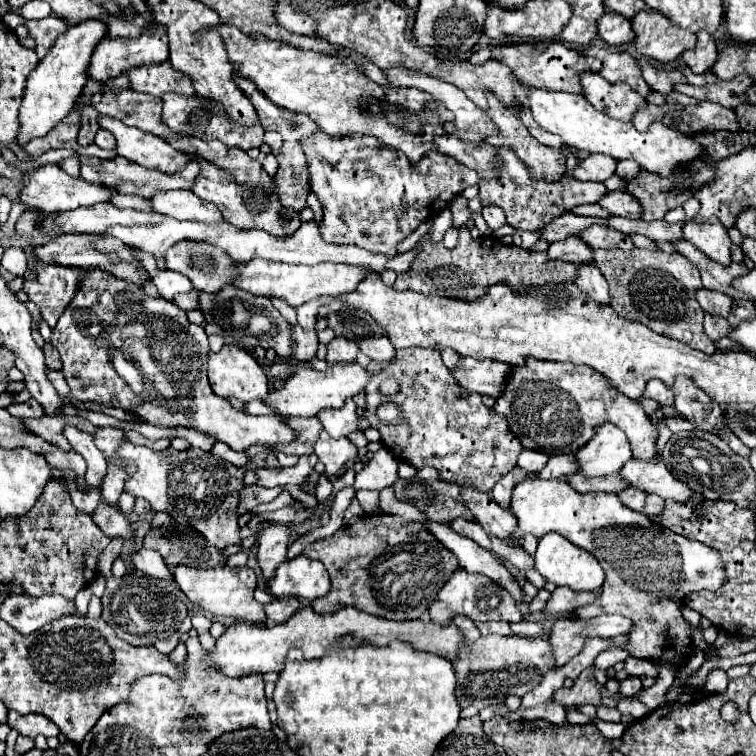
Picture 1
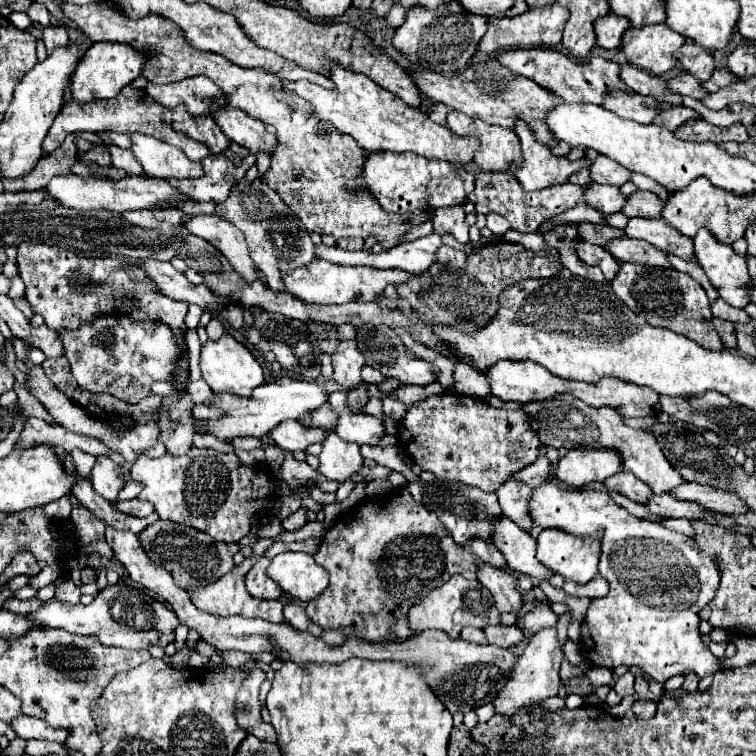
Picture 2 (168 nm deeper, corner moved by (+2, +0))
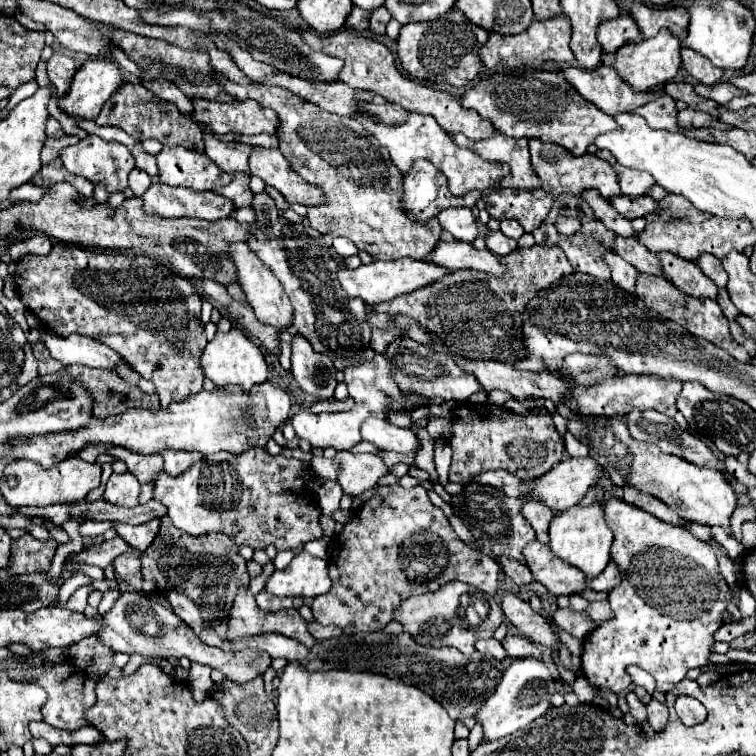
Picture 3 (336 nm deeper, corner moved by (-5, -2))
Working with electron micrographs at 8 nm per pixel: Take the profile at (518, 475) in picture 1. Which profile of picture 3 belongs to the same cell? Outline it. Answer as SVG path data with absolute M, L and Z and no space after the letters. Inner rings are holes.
M526 500L524 508L522 508L522 514L532 524L532 528L536 530L538 542L548 544L548 526L550 526L550 520L552 520L554 512L548 506L544 506L542 502Z

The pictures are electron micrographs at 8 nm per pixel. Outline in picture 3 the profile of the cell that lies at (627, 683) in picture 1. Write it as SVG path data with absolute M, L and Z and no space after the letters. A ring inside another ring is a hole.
M628 692L626 700L628 700L628 706L630 706L630 714L636 718L636 726L642 730L642 722L646 720L646 706L636 698L634 692Z

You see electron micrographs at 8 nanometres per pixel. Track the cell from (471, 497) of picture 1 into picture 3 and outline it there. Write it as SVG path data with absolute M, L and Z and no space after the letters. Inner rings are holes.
M532 542L524 548L524 556L528 560L528 568L534 578L542 582L554 596L562 594L580 594L588 586L584 584L586 576L578 568L564 564L558 556L552 556L552 550L540 542Z

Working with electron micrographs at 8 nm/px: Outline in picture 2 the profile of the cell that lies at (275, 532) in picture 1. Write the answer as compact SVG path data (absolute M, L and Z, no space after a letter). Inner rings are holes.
M261 556L257 560L257 564L249 570L245 582L247 582L247 590L251 596L263 598L263 600L277 600L281 596L281 588L277 586L277 582L269 580L269 576L267 576L269 562L271 562L271 558Z

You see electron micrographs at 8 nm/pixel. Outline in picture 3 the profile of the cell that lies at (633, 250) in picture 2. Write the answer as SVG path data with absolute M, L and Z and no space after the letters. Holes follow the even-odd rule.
M668 252L658 254L658 258L662 262L664 274L684 294L696 298L712 298L712 300L718 298L718 286L712 280L708 280L708 276L694 262L680 260L678 256L672 256Z

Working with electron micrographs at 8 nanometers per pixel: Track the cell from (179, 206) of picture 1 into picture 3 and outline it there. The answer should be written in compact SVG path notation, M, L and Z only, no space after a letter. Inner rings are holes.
M232 244L232 258L236 260L236 268L238 268L238 278L240 278L240 286L256 314L256 318L264 324L270 324L278 330L286 330L292 324L292 304L288 300L288 296L284 294L280 282L276 280L276 276L260 262L260 258L246 246L246 244Z

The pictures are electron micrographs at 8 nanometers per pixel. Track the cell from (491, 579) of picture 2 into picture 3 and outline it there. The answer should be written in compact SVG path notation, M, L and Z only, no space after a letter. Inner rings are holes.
M504 592L500 600L502 600L502 610L504 610L506 618L516 626L516 630L524 638L538 642L538 644L544 644L552 650L560 648L560 640L552 632L550 624L540 614L536 614L528 602L520 600L512 592Z

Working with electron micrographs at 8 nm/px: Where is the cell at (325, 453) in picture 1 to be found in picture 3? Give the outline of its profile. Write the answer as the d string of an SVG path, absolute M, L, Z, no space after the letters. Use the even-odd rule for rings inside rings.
M340 450L336 458L342 462L338 484L342 486L342 492L352 498L374 488L378 480L388 474L384 460L376 454L352 454L348 450Z

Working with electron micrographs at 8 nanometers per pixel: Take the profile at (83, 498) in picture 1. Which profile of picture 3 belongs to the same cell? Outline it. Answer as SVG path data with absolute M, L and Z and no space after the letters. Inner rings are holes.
M130 552L132 556L130 558L122 558L120 560L114 560L114 566L116 566L116 574L126 582L130 584L132 588L136 588L138 592L142 590L142 574L140 574L140 554L138 552Z

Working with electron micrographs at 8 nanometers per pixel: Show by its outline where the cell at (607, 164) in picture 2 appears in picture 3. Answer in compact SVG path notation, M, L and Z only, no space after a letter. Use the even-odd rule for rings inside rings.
M616 164L614 172L618 174L618 184L620 184L622 194L626 194L626 196L642 196L652 186L656 186L656 182L652 180L652 176L648 172L630 170L630 168L624 168L622 164Z

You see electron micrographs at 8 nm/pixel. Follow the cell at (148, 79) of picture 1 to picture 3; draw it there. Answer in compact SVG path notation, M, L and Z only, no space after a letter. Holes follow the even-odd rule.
M202 98L194 100L194 120L210 126L218 134L276 134L278 116L270 108L262 108L254 100L244 102L210 102Z

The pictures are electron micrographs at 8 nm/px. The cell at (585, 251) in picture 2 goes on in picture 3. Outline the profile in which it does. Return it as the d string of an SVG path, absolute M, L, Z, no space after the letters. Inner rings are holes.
M610 252L610 254L606 254L604 256L604 260L608 262L608 266L610 266L610 270L612 270L612 280L614 280L614 284L616 286L620 286L620 288L624 288L626 292L632 292L634 294L634 284L636 284L636 280L638 280L638 270L632 266L632 264L628 264L626 260L622 260L616 252Z

